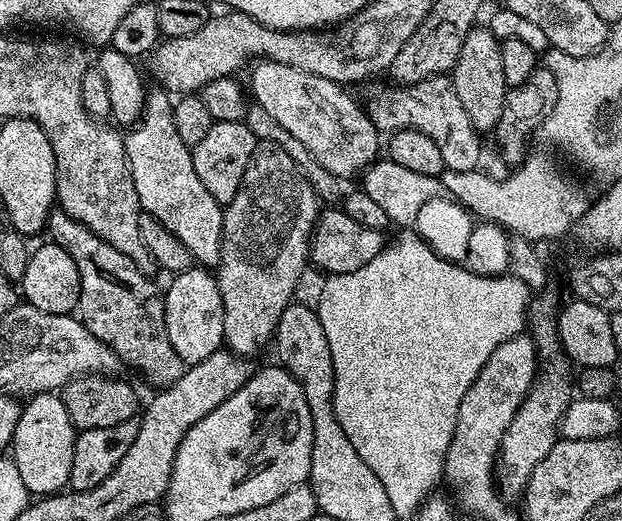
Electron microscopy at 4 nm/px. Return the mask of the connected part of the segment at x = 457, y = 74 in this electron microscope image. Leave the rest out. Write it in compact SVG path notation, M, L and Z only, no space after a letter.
M475 25L473 30L464 36L464 44L460 47L460 56L452 71L452 81L456 88L456 96L460 96L460 104L464 104L464 112L468 112L468 120L480 132L493 131L500 120L500 112L504 108L506 91L504 67L500 61L502 43L485 25Z

